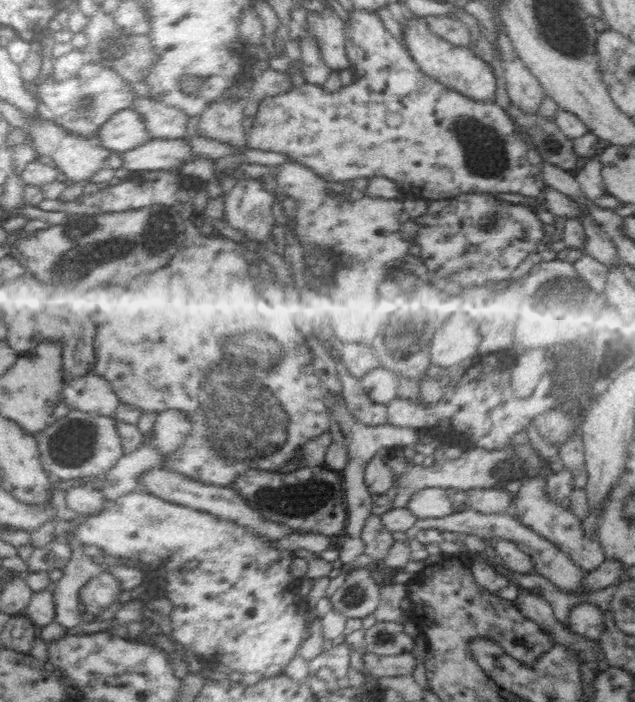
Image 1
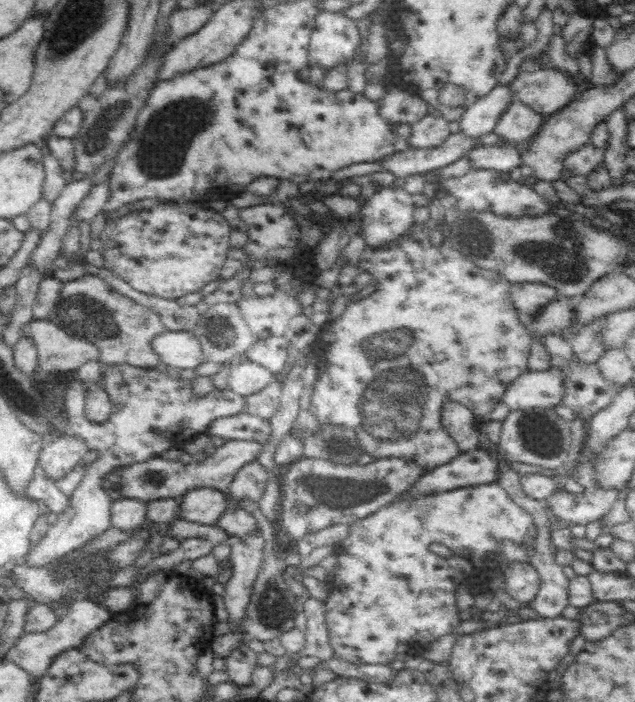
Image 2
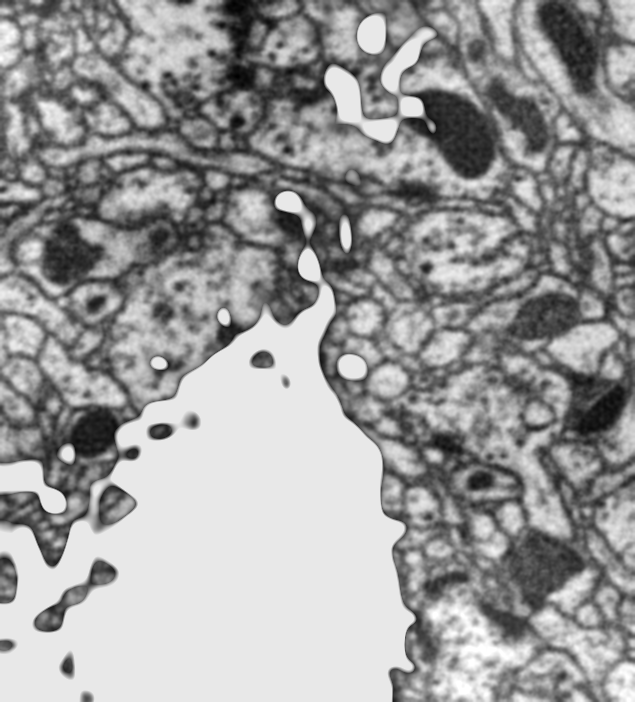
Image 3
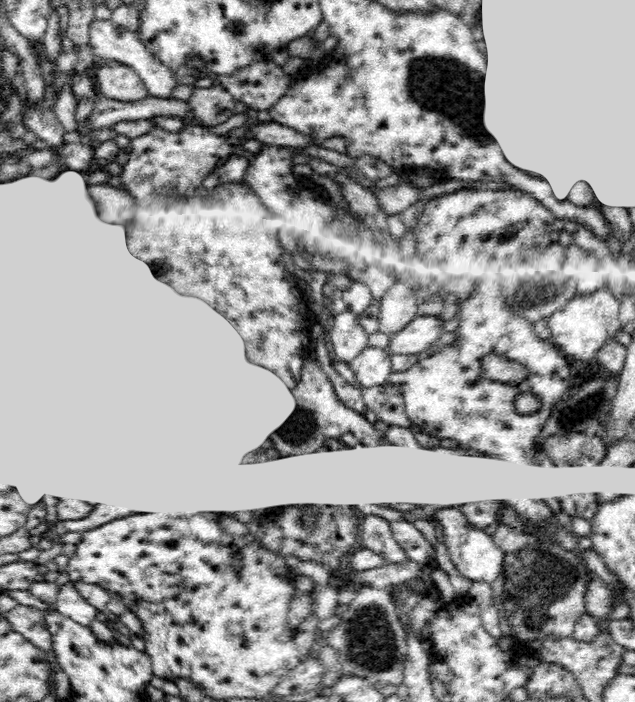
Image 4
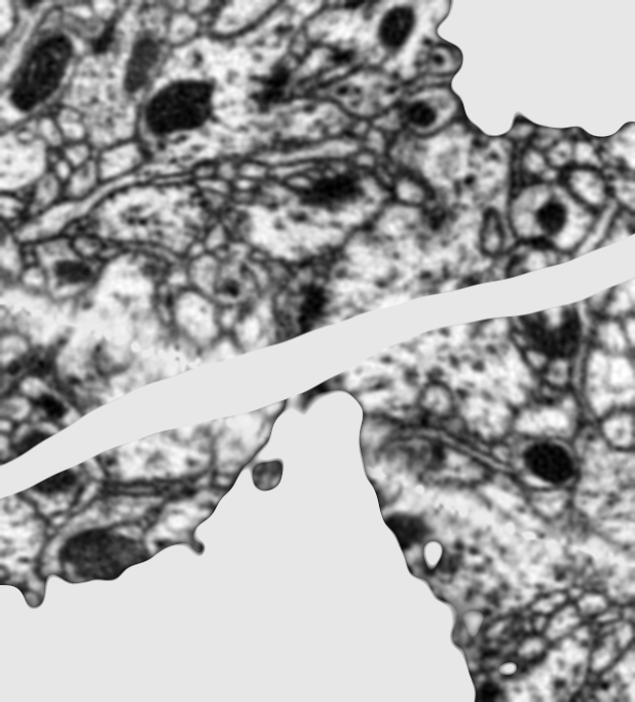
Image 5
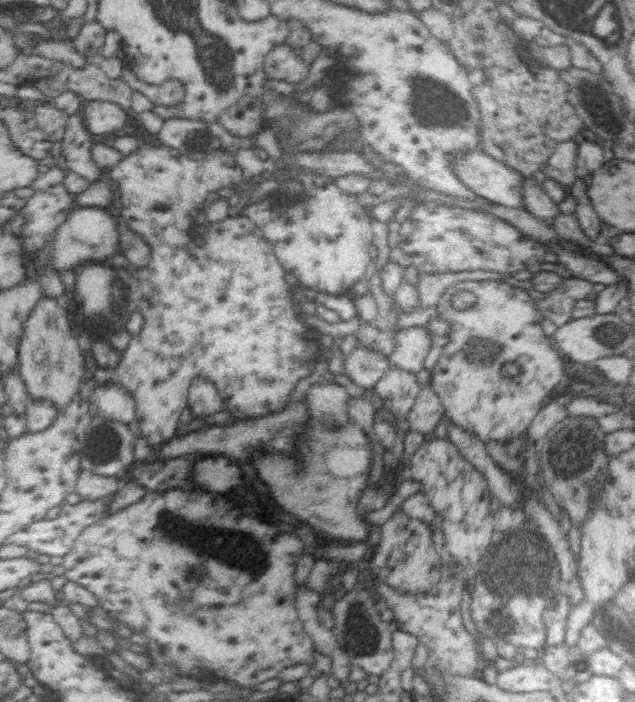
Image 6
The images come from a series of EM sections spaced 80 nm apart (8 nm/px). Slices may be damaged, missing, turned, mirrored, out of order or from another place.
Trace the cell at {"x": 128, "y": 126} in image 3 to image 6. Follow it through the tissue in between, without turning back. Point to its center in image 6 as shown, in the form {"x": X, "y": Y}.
{"x": 100, "y": 117}

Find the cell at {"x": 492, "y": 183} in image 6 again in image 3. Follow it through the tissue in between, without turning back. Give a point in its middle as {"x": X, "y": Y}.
{"x": 522, "y": 185}

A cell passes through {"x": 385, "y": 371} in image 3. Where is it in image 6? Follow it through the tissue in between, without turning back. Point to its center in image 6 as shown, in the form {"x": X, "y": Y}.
{"x": 398, "y": 391}

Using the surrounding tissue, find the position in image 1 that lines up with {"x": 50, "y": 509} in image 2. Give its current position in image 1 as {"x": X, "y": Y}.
{"x": 570, "y": 494}

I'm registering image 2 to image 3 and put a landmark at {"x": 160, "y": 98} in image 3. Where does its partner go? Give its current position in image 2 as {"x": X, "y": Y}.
{"x": 474, "y": 98}

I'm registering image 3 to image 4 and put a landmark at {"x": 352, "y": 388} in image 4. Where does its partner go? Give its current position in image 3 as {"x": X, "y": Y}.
{"x": 364, "y": 407}

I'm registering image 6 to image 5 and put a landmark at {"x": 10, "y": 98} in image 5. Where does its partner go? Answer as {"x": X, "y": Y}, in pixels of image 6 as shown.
{"x": 629, "y": 128}

